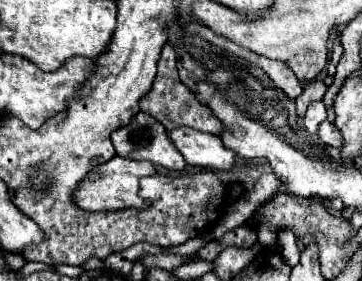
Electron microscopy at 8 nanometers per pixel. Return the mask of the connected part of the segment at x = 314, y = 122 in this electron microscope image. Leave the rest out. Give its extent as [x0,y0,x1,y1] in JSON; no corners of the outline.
[304,101,327,135]

